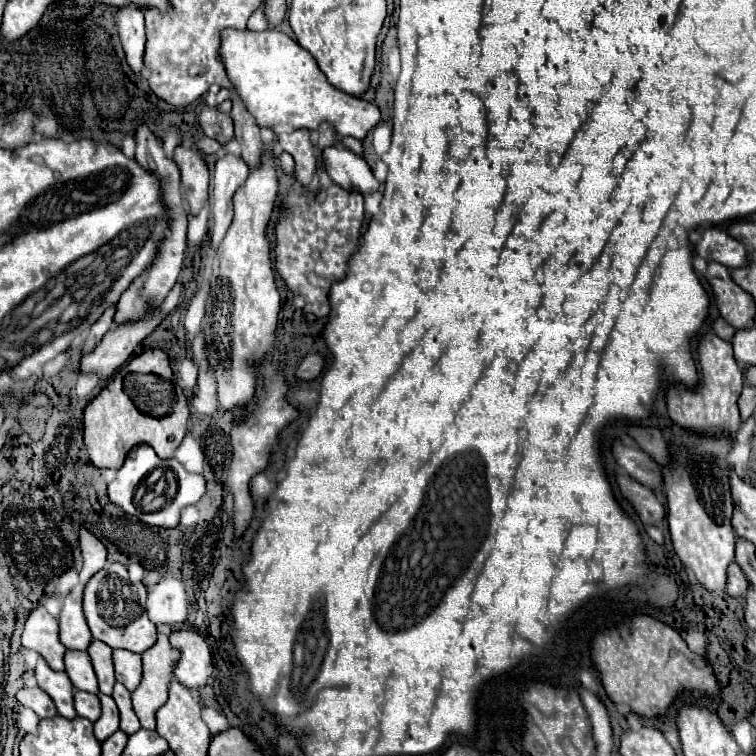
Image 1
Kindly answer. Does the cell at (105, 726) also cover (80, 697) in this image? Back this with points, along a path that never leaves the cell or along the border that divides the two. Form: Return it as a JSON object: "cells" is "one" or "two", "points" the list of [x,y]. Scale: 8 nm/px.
{"cells":"two","points":[[94,723],[99,719],[99,716],[101,715],[101,703],[98,694]]}

